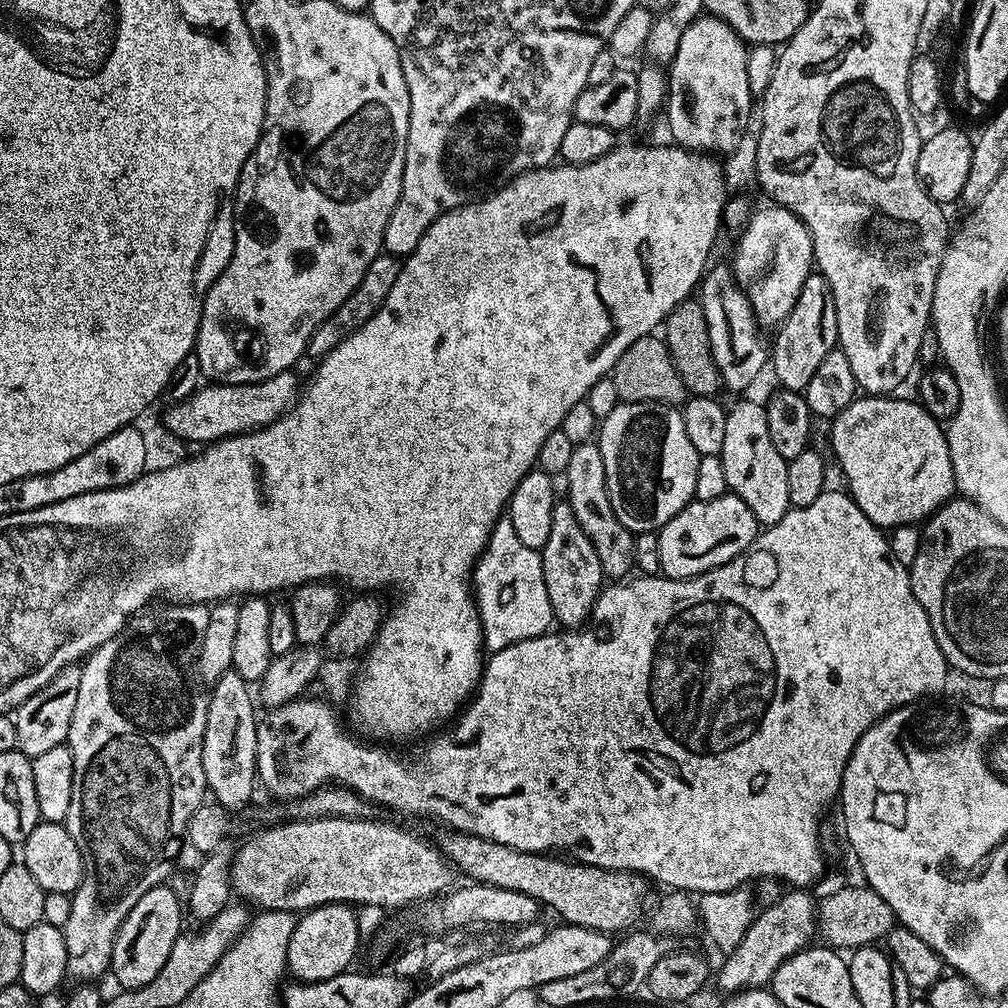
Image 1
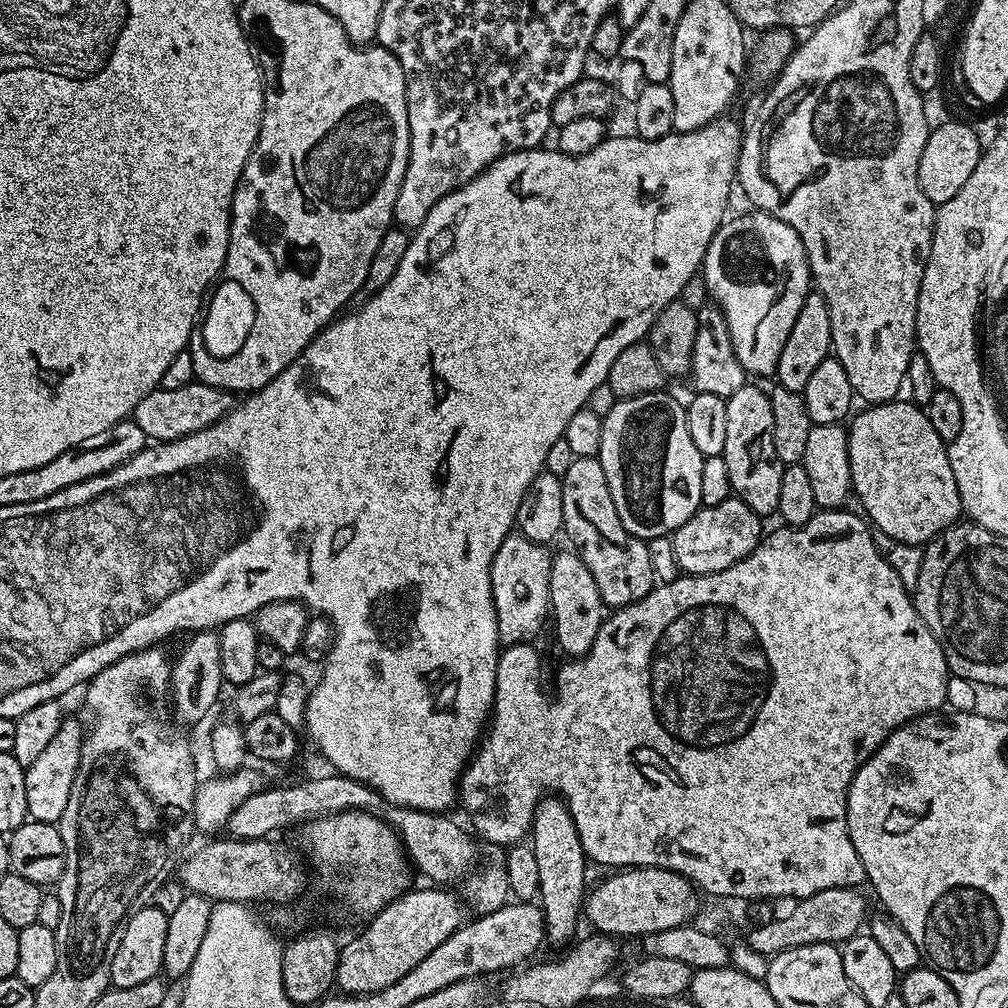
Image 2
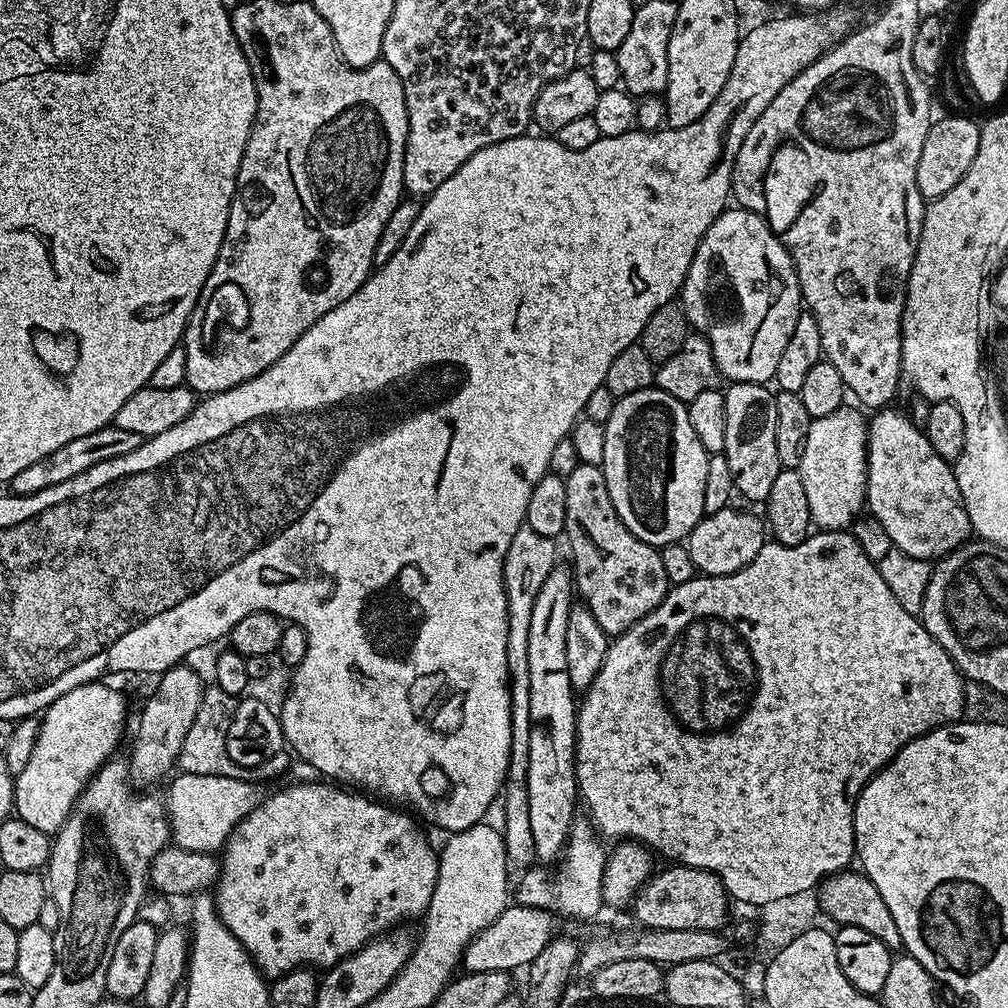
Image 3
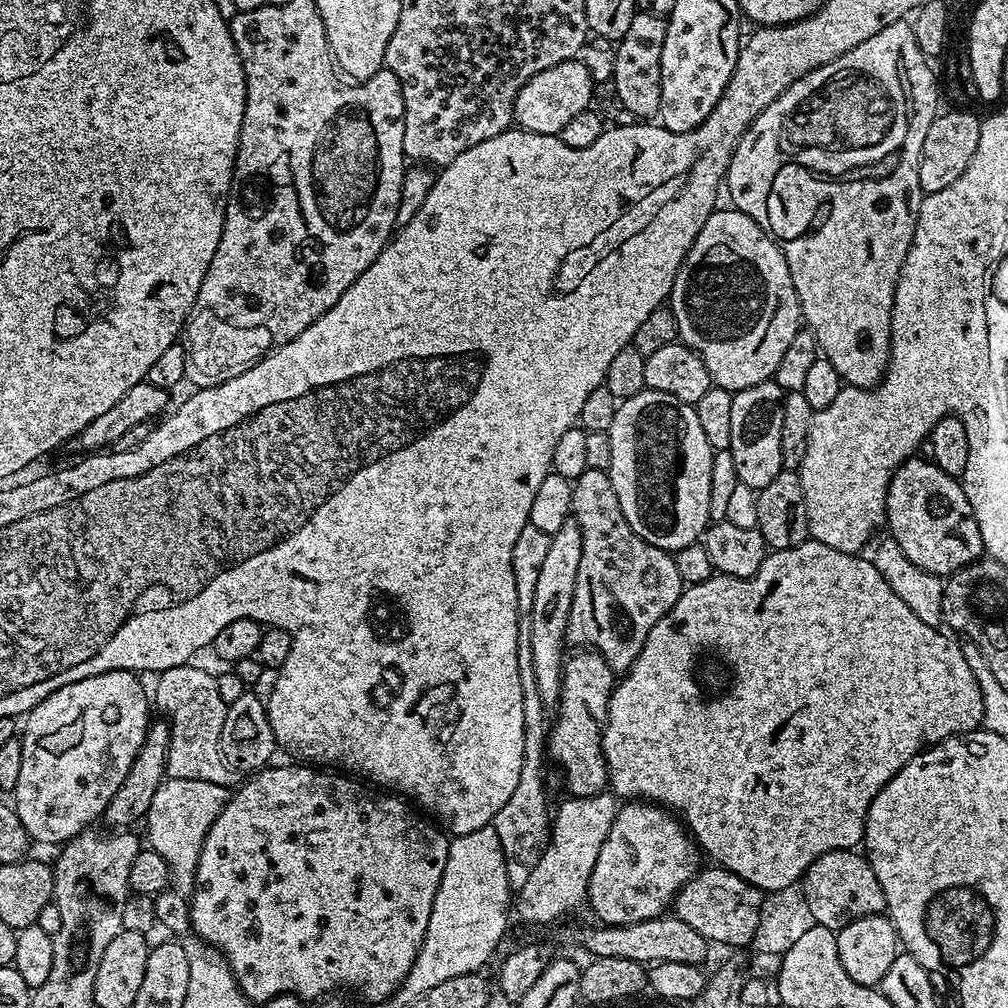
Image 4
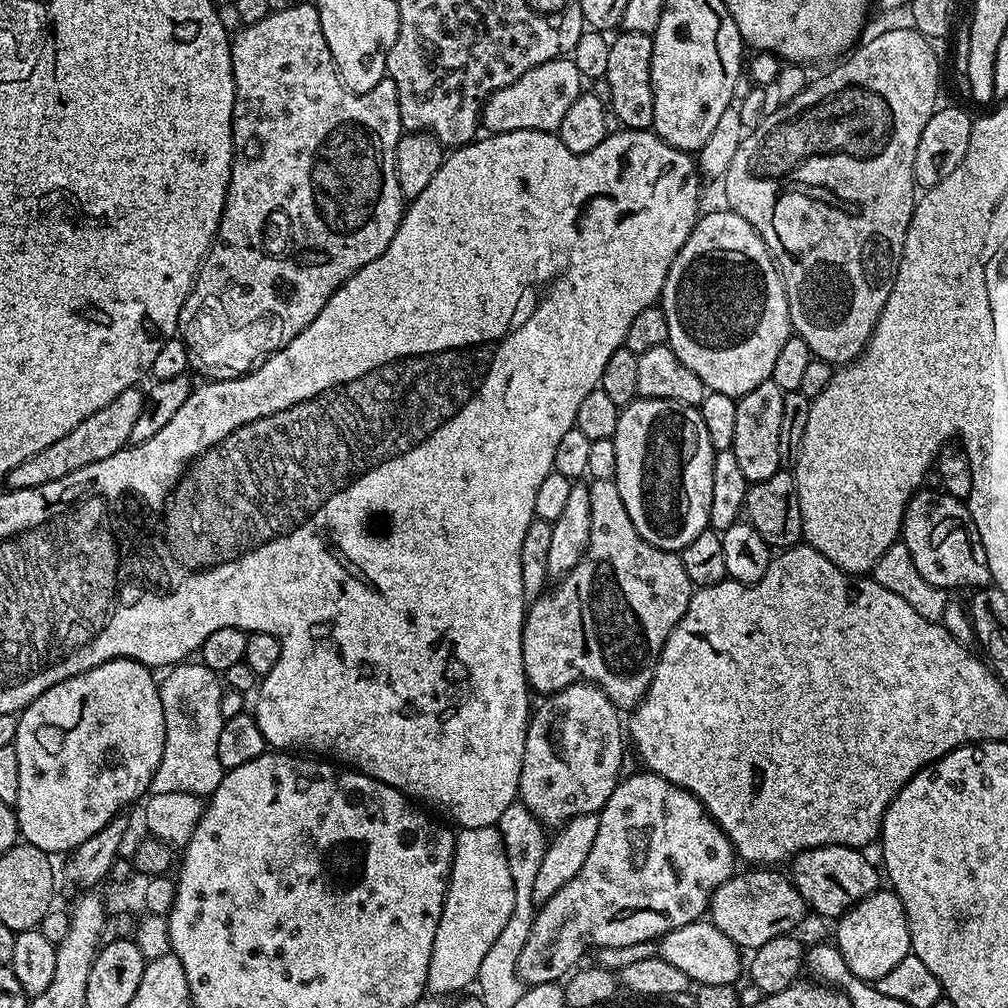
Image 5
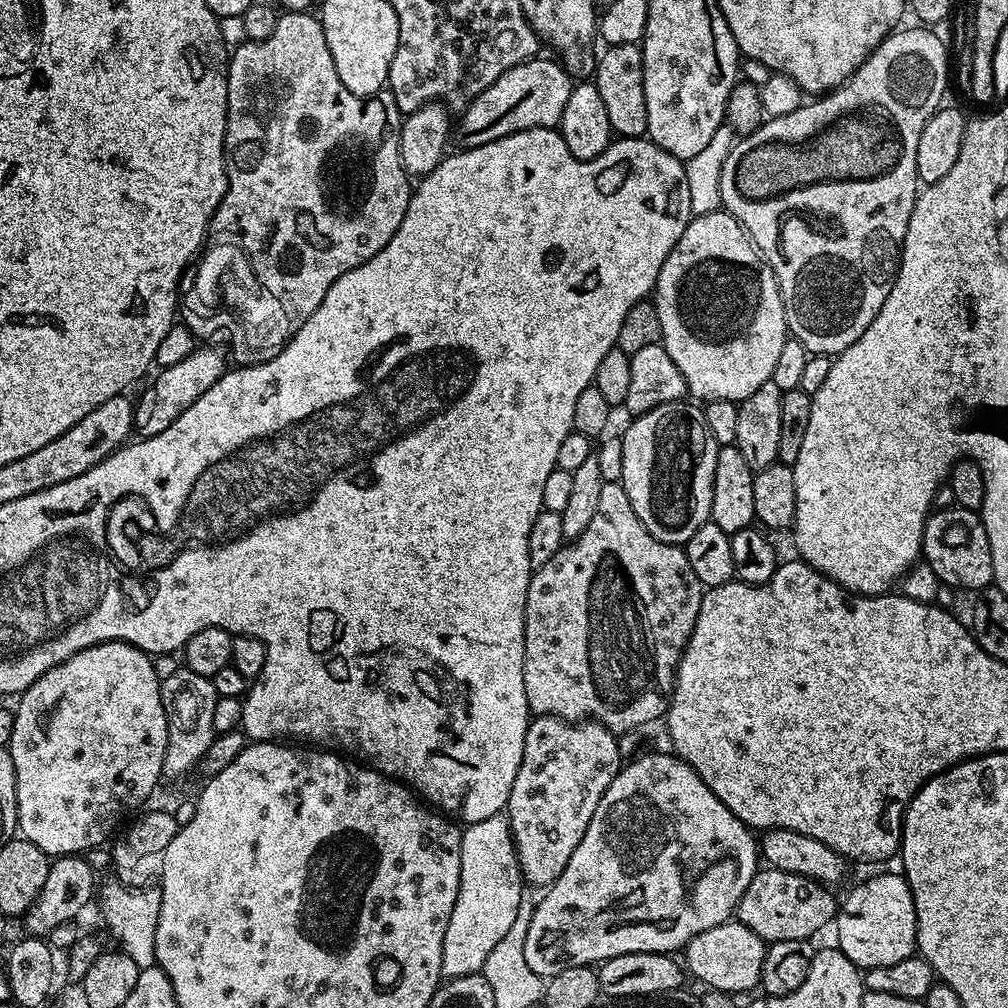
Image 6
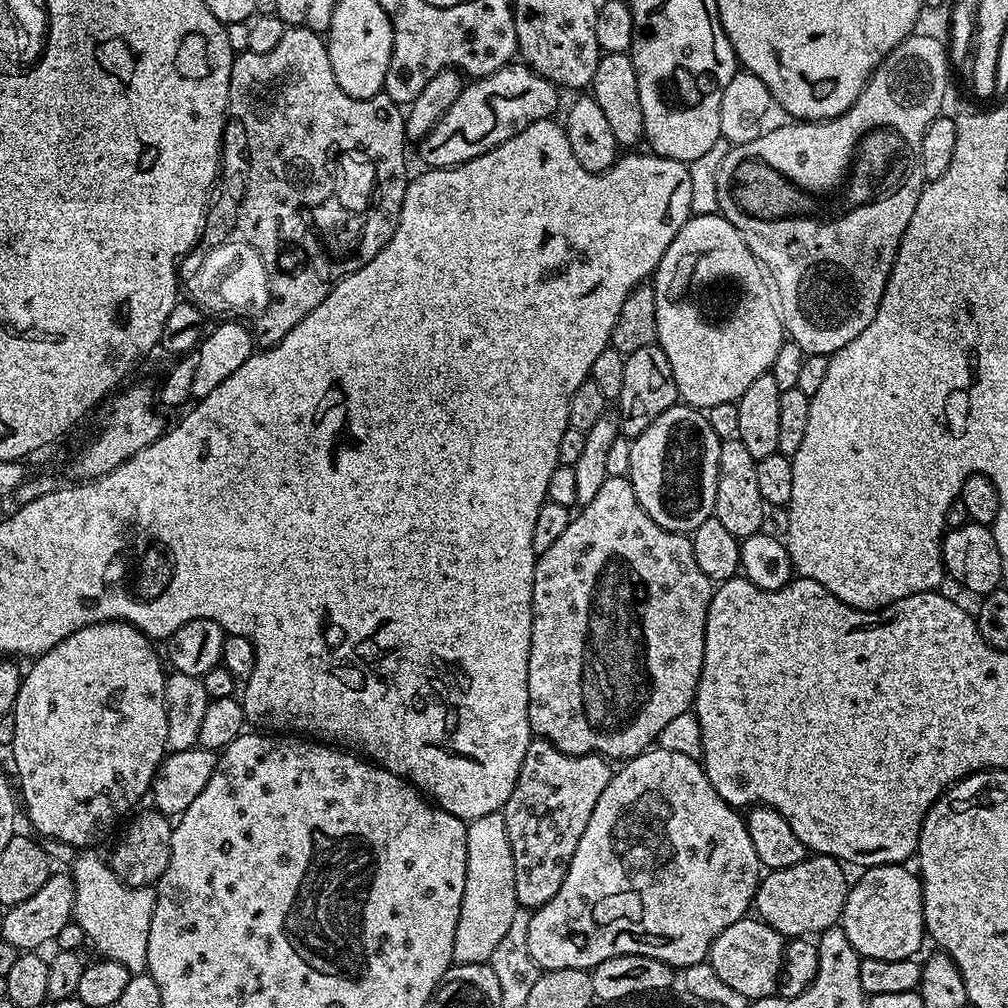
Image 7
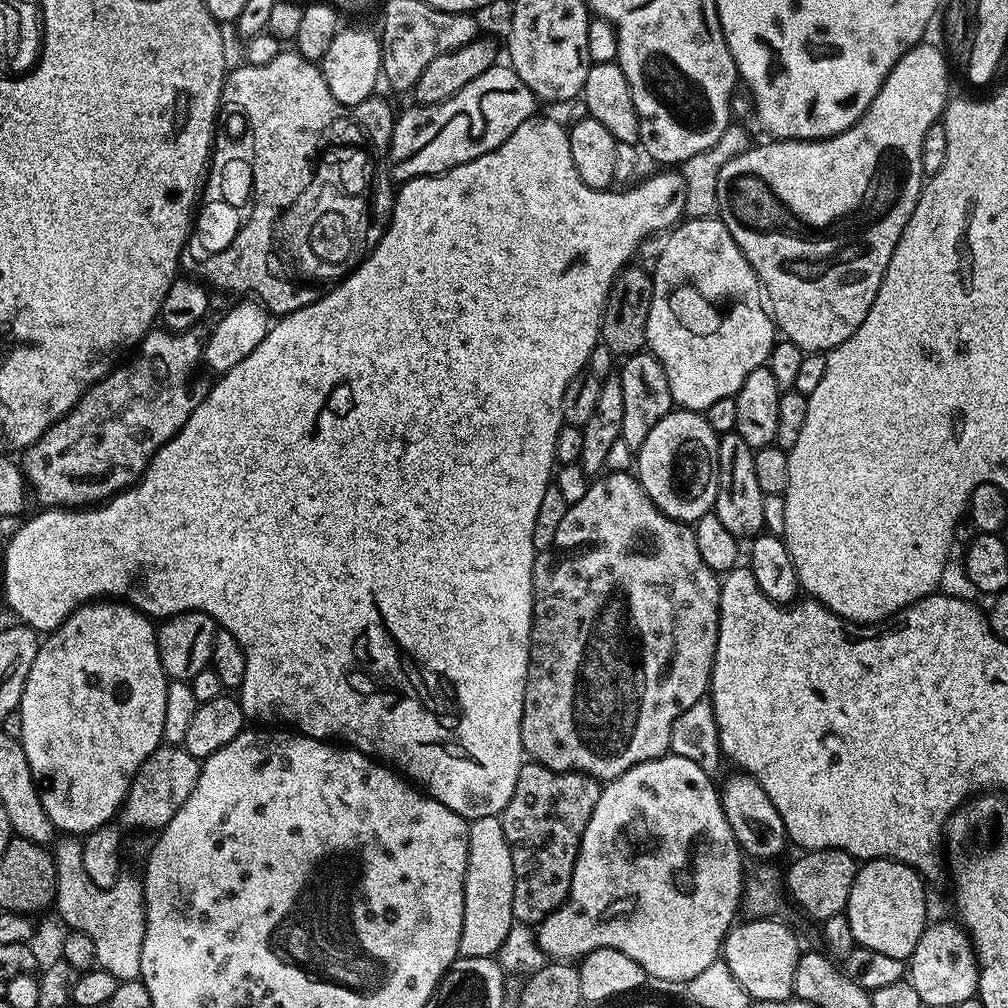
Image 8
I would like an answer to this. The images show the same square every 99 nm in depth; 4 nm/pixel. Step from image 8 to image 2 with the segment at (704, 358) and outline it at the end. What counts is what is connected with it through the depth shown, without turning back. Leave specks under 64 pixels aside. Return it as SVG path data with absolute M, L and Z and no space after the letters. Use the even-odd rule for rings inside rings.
M752 210L749 213L749 216L736 216L733 220L732 217L725 219L720 225L704 255L702 280L704 276L704 288L712 295L709 296L711 303L726 318L734 354L745 373L771 377L778 366L782 346L786 346L790 330L794 330L798 310L802 310L802 302L809 294L810 273L802 238L798 238L795 230L768 212Z

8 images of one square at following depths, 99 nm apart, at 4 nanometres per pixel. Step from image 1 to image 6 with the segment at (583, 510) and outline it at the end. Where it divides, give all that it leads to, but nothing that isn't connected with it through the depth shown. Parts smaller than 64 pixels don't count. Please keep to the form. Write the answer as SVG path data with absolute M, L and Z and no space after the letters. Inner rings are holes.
M606 482L602 486L602 495L598 501L598 514L594 514L590 526L582 530L578 539L565 543L564 547L558 550L558 554L554 554L554 558L546 562L546 566L537 568L532 573L524 615L524 685L529 713L533 717L556 716L559 720L569 722L595 722L603 724L614 734L640 728L659 716L661 719L668 711L672 686L676 683L676 667L680 665L684 648L698 622L698 610L702 606L705 591L704 585L698 582L698 574L690 570L690 562L686 562L683 547L654 538L654 534L650 534L650 530L642 526L638 514L634 514L634 506L630 506L630 498L623 484Z

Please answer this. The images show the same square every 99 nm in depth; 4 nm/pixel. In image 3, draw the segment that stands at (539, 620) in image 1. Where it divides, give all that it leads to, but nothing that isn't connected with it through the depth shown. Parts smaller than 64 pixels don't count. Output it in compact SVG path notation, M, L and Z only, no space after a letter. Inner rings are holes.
M527 526L520 528L518 534L514 534L514 542L510 542L510 550L506 550L504 559L504 585L506 586L506 606L508 607L508 629L506 630L506 662L508 663L508 678L512 693L512 757L508 763L506 787L502 792L502 804L504 800L504 824L502 823L502 835L509 865L527 869L536 860L534 850L534 833L530 830L530 806L526 794L526 770L530 762L530 666L526 663L526 646L530 635L530 617L534 611L534 598L538 598L538 590L542 590L542 582L546 582L546 574L557 567L556 560L557 541L550 536L543 536Z

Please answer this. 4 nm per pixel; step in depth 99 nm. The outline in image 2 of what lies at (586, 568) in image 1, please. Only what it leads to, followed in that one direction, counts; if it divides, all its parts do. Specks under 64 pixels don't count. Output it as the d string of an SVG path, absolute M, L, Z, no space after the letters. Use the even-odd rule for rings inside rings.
M574 550L556 552L550 566L550 628L556 631L556 644L568 658L583 658L588 655L590 646L594 646L594 638L598 638L598 630L606 619L606 605L602 594L598 594L598 582L594 582L594 574L586 570L586 562Z

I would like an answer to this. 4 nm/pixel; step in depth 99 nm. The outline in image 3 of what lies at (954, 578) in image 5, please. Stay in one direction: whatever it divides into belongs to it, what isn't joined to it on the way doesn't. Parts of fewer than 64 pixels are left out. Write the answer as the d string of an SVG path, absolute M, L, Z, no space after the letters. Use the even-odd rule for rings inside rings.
M880 410L867 421L868 426L868 487L866 489L866 508L872 511L880 528L889 536L891 547L916 559L933 561L947 556L965 543L971 535L969 516L961 502L961 491L955 469L951 463L935 453L929 438L919 423L915 424L900 412Z

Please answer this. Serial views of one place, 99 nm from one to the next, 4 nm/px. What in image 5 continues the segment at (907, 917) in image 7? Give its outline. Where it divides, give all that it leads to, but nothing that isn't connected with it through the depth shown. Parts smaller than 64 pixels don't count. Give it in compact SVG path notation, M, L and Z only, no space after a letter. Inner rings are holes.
M877 890L845 912L835 921L836 949L842 954L846 966L860 980L875 982L882 978L892 967L898 966L902 958L912 951L910 926L906 922L906 910L902 902L891 890Z

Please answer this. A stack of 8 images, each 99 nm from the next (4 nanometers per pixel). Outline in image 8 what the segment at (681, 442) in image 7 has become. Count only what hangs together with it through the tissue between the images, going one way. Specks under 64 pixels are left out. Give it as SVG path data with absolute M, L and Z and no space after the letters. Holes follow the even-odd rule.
M673 410L646 434L646 442L634 456L634 472L660 512L675 520L695 522L716 507L719 453L720 436L701 413Z

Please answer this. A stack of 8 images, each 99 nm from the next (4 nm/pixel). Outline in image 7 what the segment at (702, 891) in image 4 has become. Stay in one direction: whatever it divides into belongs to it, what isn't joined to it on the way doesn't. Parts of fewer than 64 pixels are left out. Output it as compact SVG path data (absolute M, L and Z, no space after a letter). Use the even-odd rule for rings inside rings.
M815 854L809 855L794 866L769 871L761 879L756 889L755 915L785 938L812 938L819 933L825 932L828 928L837 927L844 915L844 903L848 897L850 887L850 876L848 880L848 876L844 871L846 871L845 865L834 859L833 856L818 856Z

